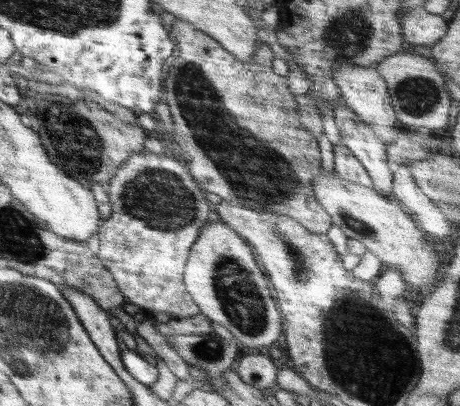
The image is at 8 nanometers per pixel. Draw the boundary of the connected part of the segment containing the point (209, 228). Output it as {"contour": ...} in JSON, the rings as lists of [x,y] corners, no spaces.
{"contour":[[[217,218],[207,222],[199,232],[198,238],[191,246],[186,266],[184,267],[184,284],[200,313],[210,321],[229,329],[241,348],[268,347],[276,343],[280,335],[281,313],[275,302],[273,289],[261,264],[250,246],[236,231],[233,231],[223,220]]]}

